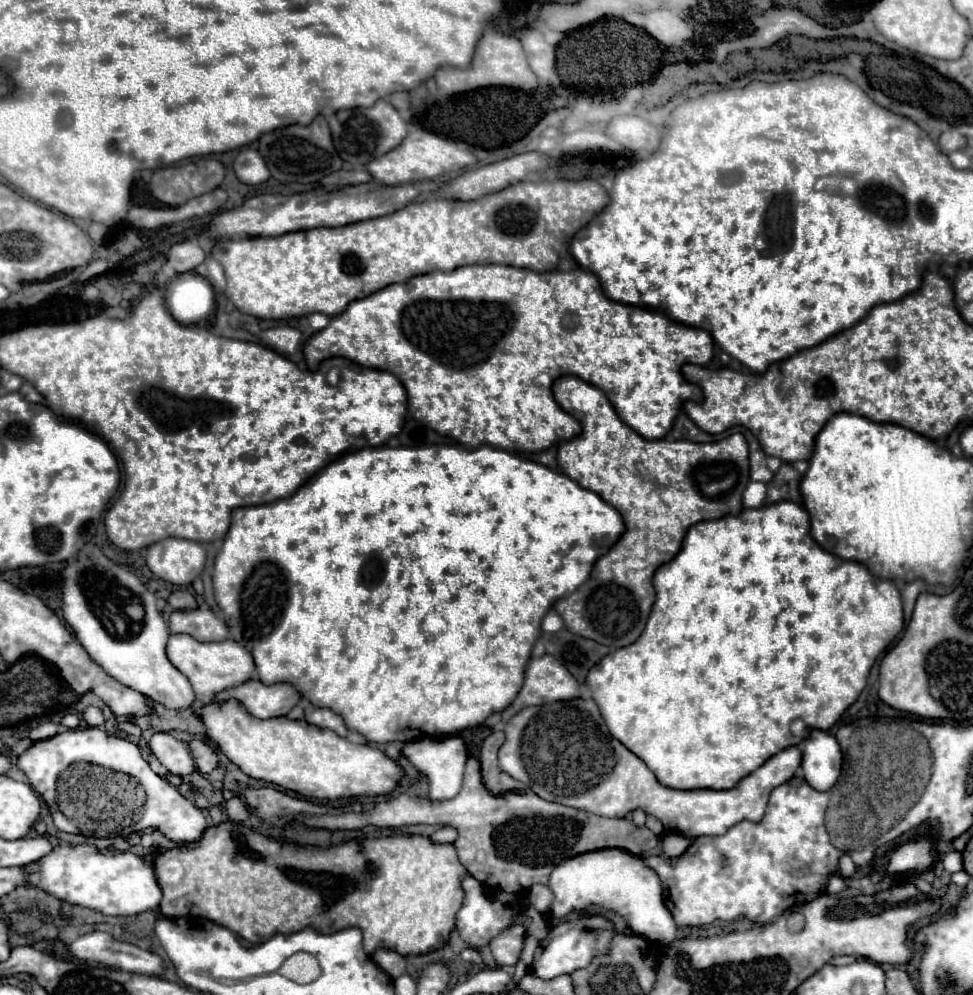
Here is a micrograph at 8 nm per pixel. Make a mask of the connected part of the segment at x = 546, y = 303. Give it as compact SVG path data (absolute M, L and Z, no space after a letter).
M466 265L466 267L458 267L458 269L454 269L454 271L446 271L446 273L444 273L444 271L434 271L434 273L416 275L416 277L412 277L412 279L408 279L406 283L392 283L392 285L388 285L388 287L384 287L384 289L380 289L380 291L376 291L376 293L372 293L372 295L364 297L364 299L356 299L356 301L352 301L352 303L350 303L350 305L348 305L348 307L346 307L340 315L330 317L328 327L324 327L322 331L314 333L314 335L306 341L306 345L304 345L304 359L306 359L306 365L308 365L308 369L310 369L310 371L316 371L316 369L318 369L318 365L320 365L320 361L324 361L324 359L328 359L328 357L346 357L346 359L352 359L352 361L356 361L356 363L360 363L360 365L364 365L364 367L384 369L384 371L394 373L394 375L402 381L402 385L404 385L404 389L406 389L406 395L408 395L408 411L410 411L410 415L412 415L416 421L420 421L422 425L426 425L426 427L430 427L430 429L438 431L440 435L448 435L448 437L456 439L460 445L464 443L466 447L478 447L478 445L482 445L482 443L488 443L488 445L498 447L498 449L504 449L504 451L542 451L542 449L548 449L548 447L550 447L550 445L554 445L554 443L568 441L568 439L576 437L576 435L582 431L580 422L572 415L562 413L566 411L564 411L554 399L552 389L550 389L554 379L558 379L558 377L562 377L562 375L576 375L576 377L580 377L580 379L584 379L584 381L588 381L588 383L592 383L592 385L600 387L600 389L608 395L610 403L614 405L616 413L620 415L620 419L622 419L624 423L628 423L628 425L630 425L636 433L640 433L640 435L642 435L642 437L646 437L646 439L660 439L660 437L664 437L664 435L672 429L672 423L674 423L674 419L676 419L676 415L678 415L680 407L684 405L684 401L688 401L688 399L690 399L690 401L702 401L702 395L700 395L698 385L694 385L694 383L686 381L686 379L682 377L680 367L682 367L684 363L690 363L690 359L692 359L692 363L696 363L696 365L706 365L706 363L710 363L710 359L712 359L712 345L714 345L714 341L712 341L712 337L710 337L704 329L698 329L698 327L688 327L688 325L676 323L676 321L672 321L670 317L666 317L666 313L646 311L644 307L622 305L622 303L616 303L616 301L608 299L608 297L602 293L600 281L598 281L598 279L594 277L594 273L590 273L588 269L572 269L572 271L546 271L546 273L542 275L542 273L536 273L536 271L530 271L530 269L518 269L518 267L510 267L510 265Z

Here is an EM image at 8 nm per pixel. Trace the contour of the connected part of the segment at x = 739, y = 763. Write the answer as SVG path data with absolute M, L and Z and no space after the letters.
M792 501L768 503L758 509L742 509L738 515L724 515L720 519L692 525L678 555L656 569L654 589L656 601L642 635L632 645L620 647L614 651L614 655L610 653L600 663L596 663L586 675L586 685L592 691L592 699L600 707L610 735L622 741L622 745L626 745L634 755L638 755L654 771L662 785L672 789L732 789L742 777L758 769L766 759L802 741L802 737L796 737L790 731L790 725L796 719L804 721L806 733L812 729L828 731L858 699L876 657L904 629L902 599L894 581L878 579L866 569L866 565L858 561L840 561L832 553L824 551L810 535L810 519L806 509Z

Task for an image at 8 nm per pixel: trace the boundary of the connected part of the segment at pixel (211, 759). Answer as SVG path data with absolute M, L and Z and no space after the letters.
M192 741L190 743L190 751L194 755L194 761L196 761L196 767L202 771L202 773L210 773L218 759L216 759L216 749L208 743L208 741Z

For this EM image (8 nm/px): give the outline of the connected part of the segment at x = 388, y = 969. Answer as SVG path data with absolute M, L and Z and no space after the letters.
M374 949L374 963L392 979L406 973L406 957L392 949Z

